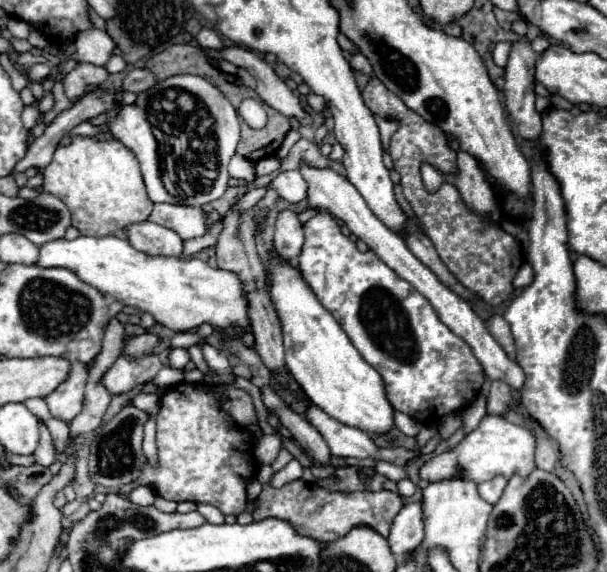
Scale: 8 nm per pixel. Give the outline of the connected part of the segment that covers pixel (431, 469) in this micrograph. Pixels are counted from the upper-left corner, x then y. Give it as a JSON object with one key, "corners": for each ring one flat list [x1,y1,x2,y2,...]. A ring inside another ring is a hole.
{"corners":[[486,414,478,428,468,432,454,448,448,452,442,452,438,456,432,456,428,462,420,466,418,476,428,482,440,482,446,478,462,478,472,480,476,484,492,480,494,476,506,476,512,474,528,474,528,470,534,470,534,450,536,450,536,438,532,438,532,432,526,426,512,424,504,420,502,416]]}

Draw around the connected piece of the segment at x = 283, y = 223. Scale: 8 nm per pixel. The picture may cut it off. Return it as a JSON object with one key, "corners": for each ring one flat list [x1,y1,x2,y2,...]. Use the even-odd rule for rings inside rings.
{"corners":[[280,210,276,216,274,250,286,260,292,260,294,256,300,254,302,244,304,244,304,232,298,214,294,210]]}

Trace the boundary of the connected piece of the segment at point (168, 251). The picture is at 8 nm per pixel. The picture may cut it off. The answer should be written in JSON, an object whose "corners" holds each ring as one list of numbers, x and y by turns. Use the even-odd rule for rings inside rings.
{"corners":[[138,222,124,228,128,234,128,242,150,256,180,256,182,254,182,238,164,226,156,226,154,222]]}

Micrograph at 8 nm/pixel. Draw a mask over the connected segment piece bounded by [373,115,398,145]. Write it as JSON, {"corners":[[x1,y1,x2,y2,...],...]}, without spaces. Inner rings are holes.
{"corners":[[373,115,373,116,379,128,380,138,389,139,389,145,390,145,392,134,394,134,394,132,398,129,398,122,384,119,378,115]]}

